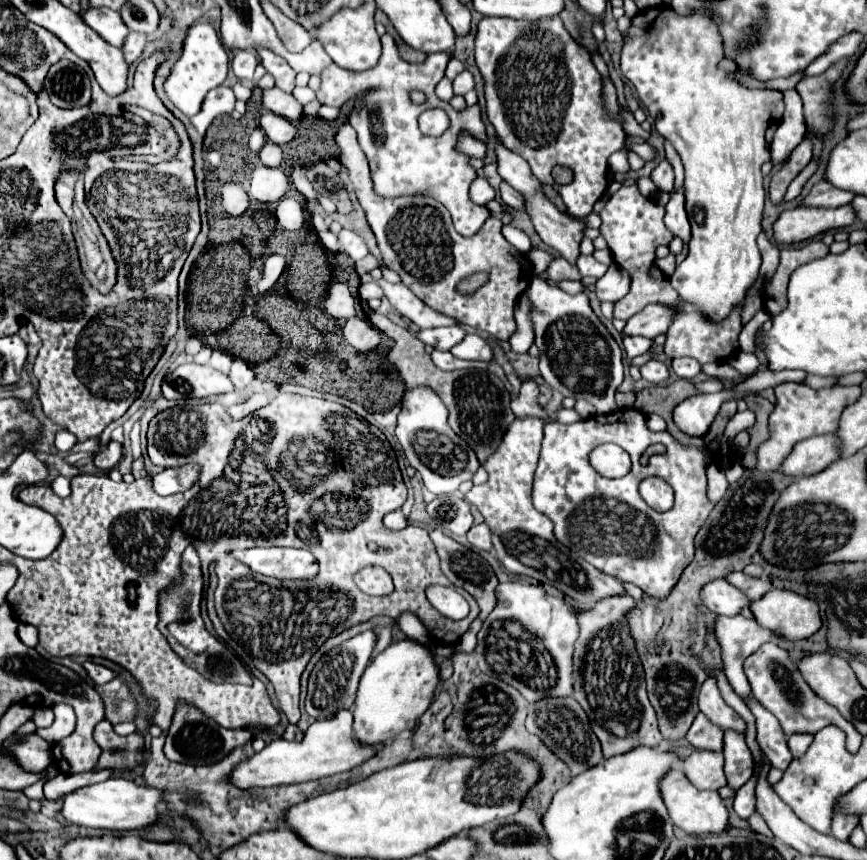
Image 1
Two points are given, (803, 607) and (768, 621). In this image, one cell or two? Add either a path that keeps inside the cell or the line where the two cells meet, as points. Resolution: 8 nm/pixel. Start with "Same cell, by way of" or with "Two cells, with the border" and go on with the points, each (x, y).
Same cell, by way of (785, 609)

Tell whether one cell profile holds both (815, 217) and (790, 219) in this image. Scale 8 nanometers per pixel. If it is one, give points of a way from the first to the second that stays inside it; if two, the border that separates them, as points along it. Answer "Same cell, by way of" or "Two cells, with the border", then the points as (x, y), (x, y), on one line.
Same cell, by way of (802, 222)

